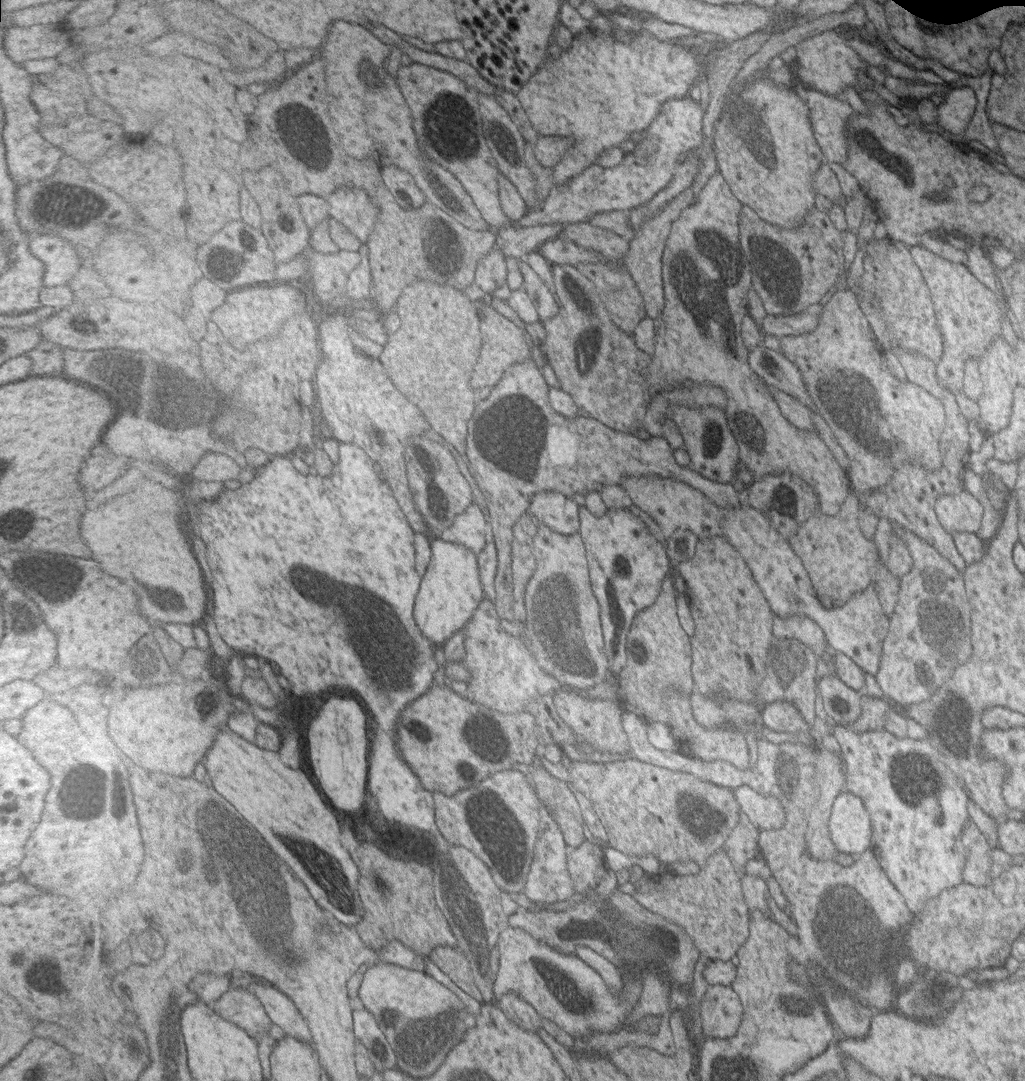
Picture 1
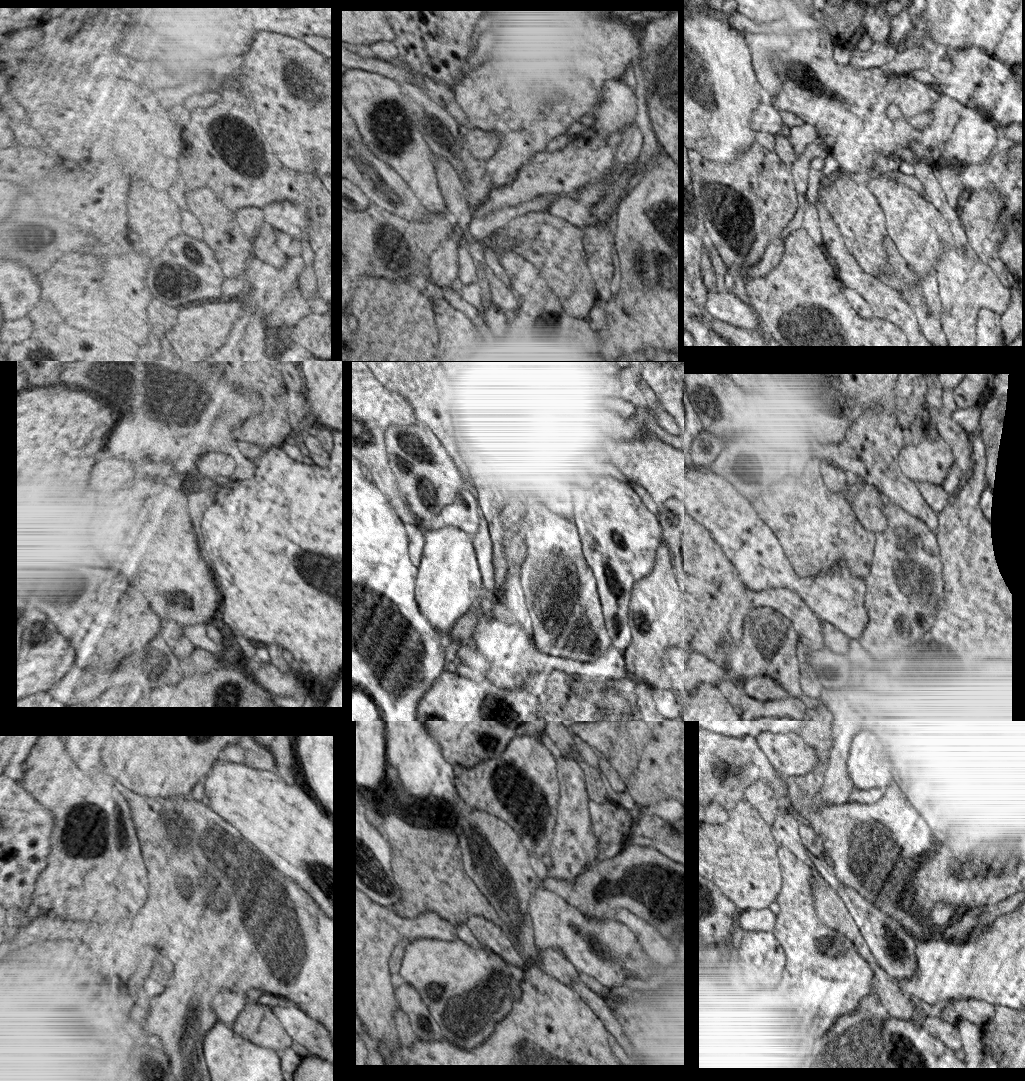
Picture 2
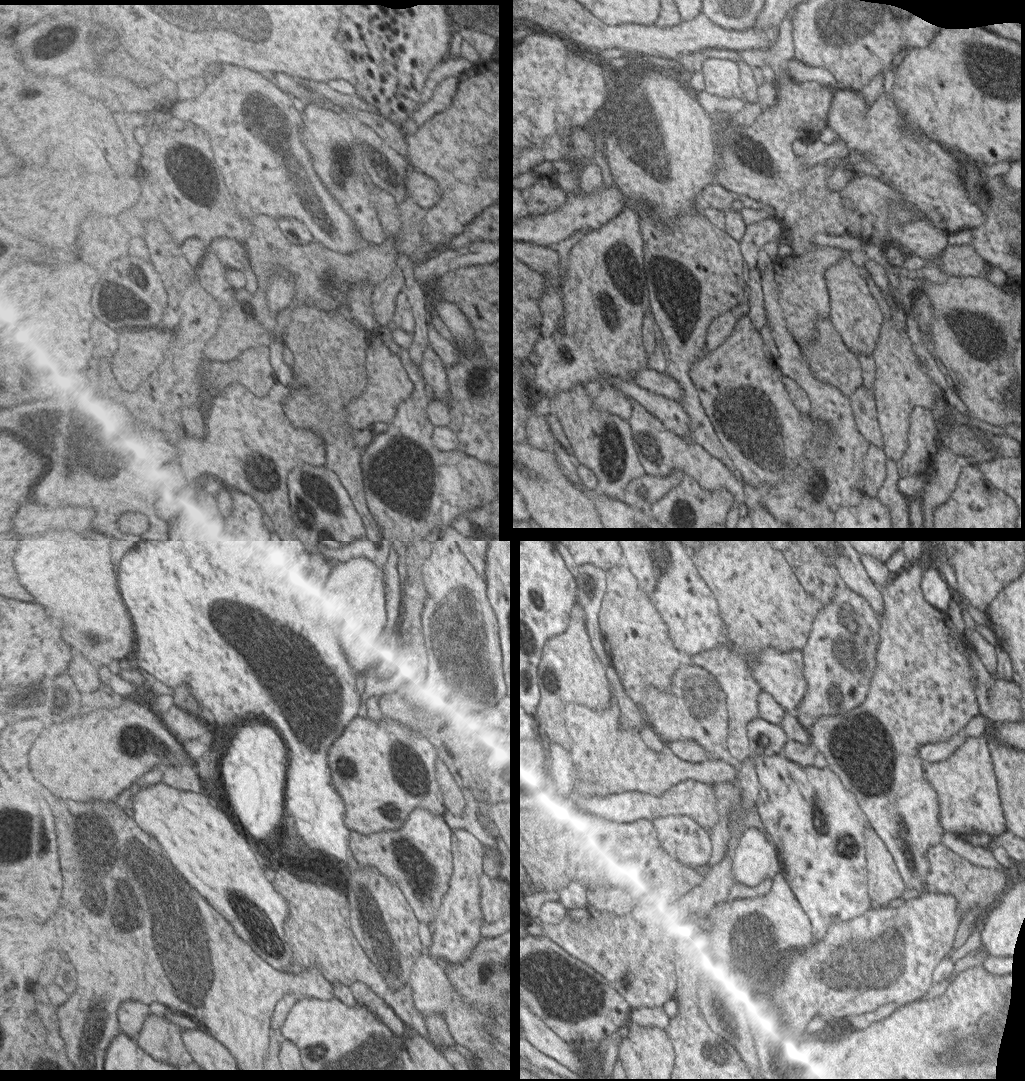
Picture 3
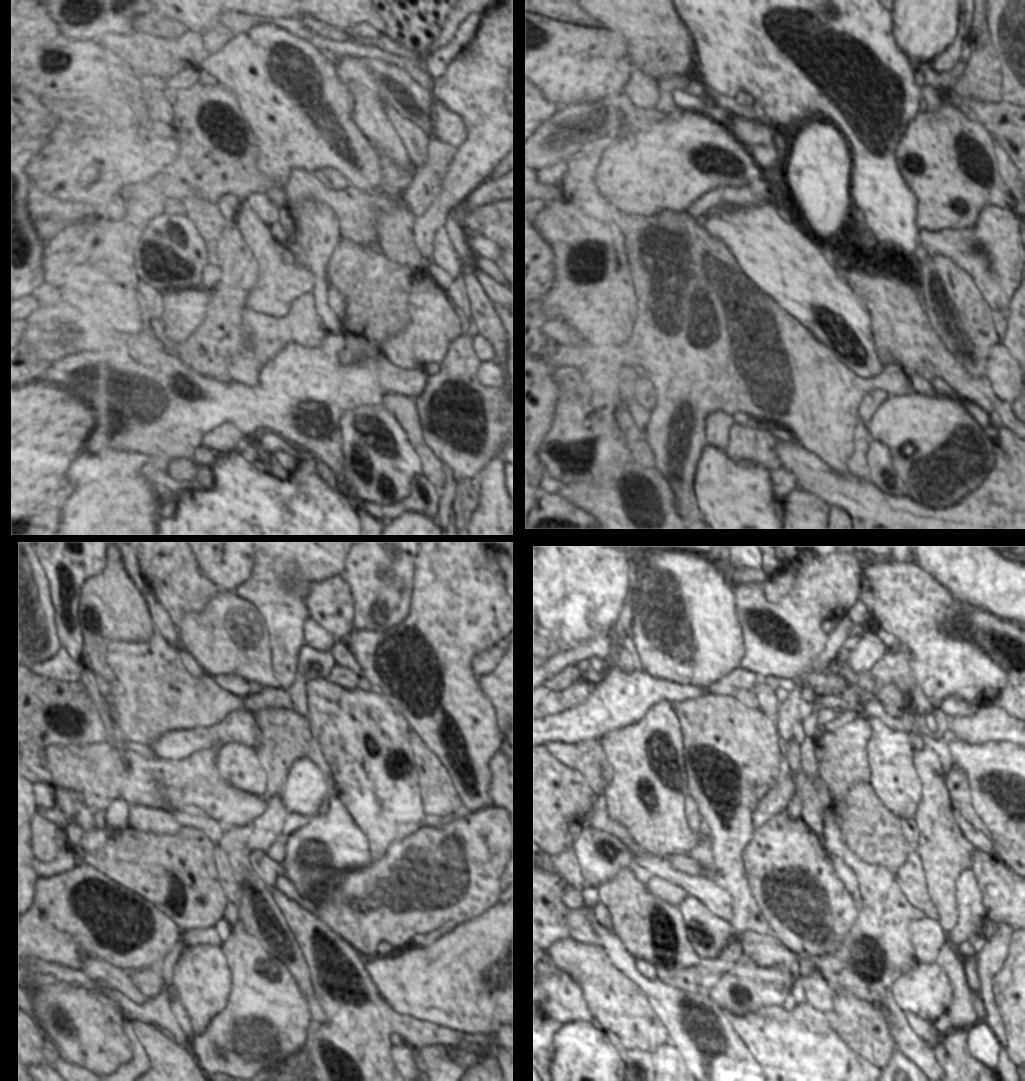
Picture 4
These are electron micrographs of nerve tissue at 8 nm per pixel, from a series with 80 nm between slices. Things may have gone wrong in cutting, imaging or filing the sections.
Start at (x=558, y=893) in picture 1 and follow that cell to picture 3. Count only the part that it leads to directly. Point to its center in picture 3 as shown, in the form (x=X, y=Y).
(x=458, y=929)

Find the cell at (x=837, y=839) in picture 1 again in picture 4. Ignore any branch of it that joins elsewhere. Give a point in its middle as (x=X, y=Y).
(x=305, y=787)

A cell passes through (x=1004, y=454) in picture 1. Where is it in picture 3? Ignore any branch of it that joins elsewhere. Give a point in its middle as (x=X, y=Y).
(x=923, y=441)

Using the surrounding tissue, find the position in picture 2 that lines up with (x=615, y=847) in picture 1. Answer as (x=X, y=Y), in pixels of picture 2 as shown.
(x=645, y=804)

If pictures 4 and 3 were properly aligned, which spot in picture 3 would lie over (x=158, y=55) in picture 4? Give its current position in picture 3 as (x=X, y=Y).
(x=128, y=93)

